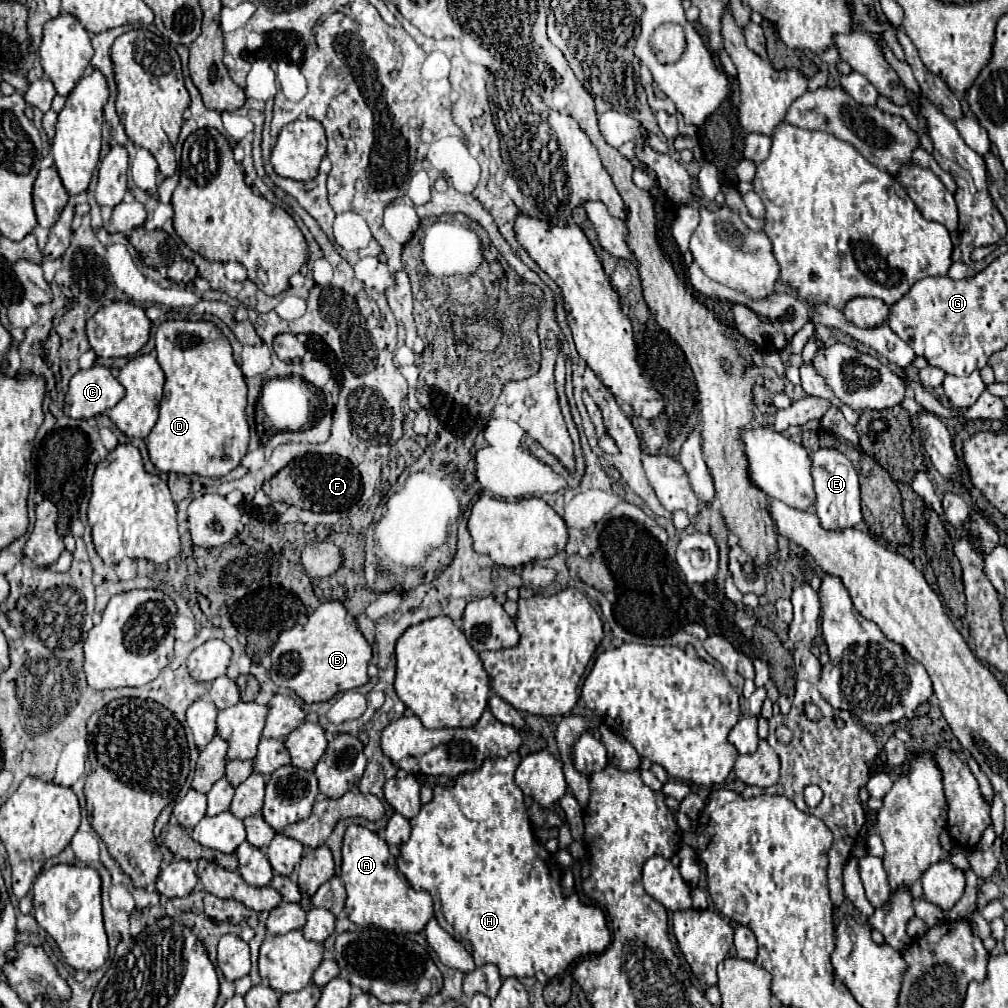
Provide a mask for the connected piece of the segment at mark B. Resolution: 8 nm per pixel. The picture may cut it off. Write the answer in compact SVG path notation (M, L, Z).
M341 602L321 604L303 626L293 626L281 632L271 650L269 678L279 686L295 692L305 704L327 702L339 692L361 688L369 682L367 664L371 646L365 642L355 622L347 622L347 612Z

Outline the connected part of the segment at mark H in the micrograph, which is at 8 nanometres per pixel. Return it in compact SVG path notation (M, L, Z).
M517 752L507 758L485 758L479 770L461 774L451 788L437 784L433 800L411 818L411 836L399 848L397 866L415 890L431 894L439 926L469 948L477 966L495 964L503 978L525 978L539 970L547 976L557 976L577 958L601 952L609 944L609 928L605 914L597 906L581 904L577 894L571 898L561 894L551 858L545 856L543 860L539 854L543 846L533 834L523 792L513 782L519 762Z

